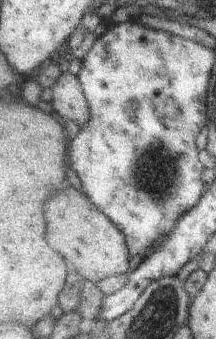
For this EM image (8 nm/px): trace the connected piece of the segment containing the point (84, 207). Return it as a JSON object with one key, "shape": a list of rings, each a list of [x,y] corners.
{"shape":[[[67,187],[49,199],[49,243],[91,281],[103,281],[129,269],[127,239],[121,229],[79,189]]]}

